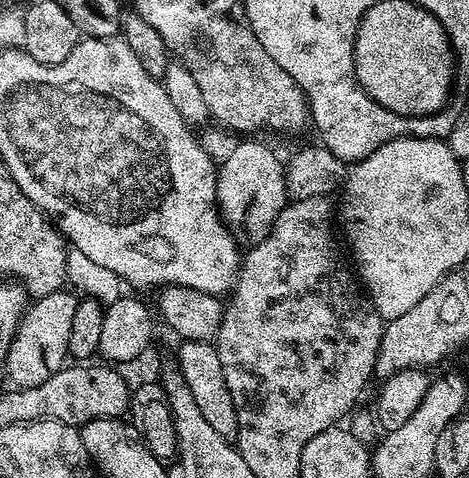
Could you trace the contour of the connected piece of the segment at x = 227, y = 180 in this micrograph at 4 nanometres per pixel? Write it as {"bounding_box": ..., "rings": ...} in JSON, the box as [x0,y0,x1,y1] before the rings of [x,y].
{"bounding_box":[215,139,288,245],"rings":[[[242,139],[217,166],[215,201],[222,220],[239,242],[255,245],[272,231],[278,216],[288,204],[286,166],[268,146],[258,139]]]}

